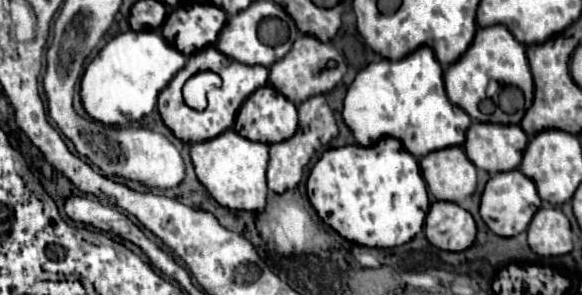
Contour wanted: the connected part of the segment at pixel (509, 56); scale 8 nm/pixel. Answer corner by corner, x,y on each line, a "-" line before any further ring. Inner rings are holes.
504,26
480,28
474,36
474,42
470,44
470,50
466,50
466,54
446,70
444,84
446,84
446,94
450,102
466,110
474,120
486,122
488,116
480,112
478,104
486,98
486,86
488,86
490,76
496,76
500,84
524,84
522,92
524,96
528,96
526,100
530,100
530,90
534,82
532,82
530,66
526,62
524,46
518,44

